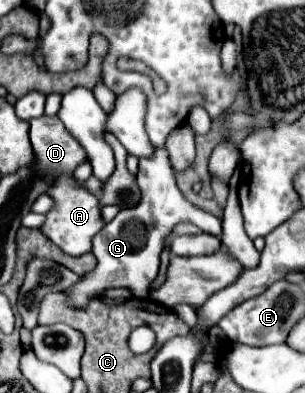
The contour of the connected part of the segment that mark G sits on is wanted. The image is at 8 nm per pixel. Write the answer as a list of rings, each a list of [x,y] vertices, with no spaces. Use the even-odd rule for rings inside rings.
[[[157,148],[153,158],[139,160],[137,184],[141,190],[139,202],[131,208],[121,210],[93,238],[93,254],[99,260],[97,268],[89,274],[83,274],[77,284],[65,290],[67,306],[85,308],[93,298],[99,298],[109,288],[127,288],[135,298],[145,298],[149,294],[151,282],[159,274],[159,256],[163,250],[163,242],[181,222],[191,222],[207,234],[221,236],[221,220],[183,198],[181,190],[175,184],[173,168],[165,148]]]

